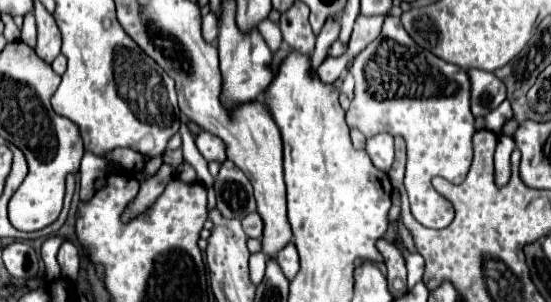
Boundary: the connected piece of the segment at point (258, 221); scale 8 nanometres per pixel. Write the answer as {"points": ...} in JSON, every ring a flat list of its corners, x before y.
{"points":[[253,213,253,215,247,215,243,219,243,231,247,233,247,237,255,237,255,239,261,239,263,237,263,219]]}

